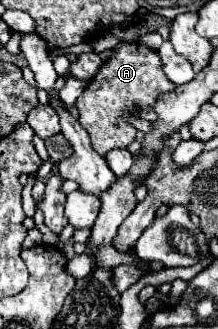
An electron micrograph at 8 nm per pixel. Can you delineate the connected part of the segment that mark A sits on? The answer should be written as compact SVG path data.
M119 43L117 51L101 65L97 75L87 83L85 91L77 99L79 121L91 137L91 145L99 155L107 155L111 149L127 149L135 141L137 129L125 119L125 115L137 117L139 109L153 111L157 95L171 93L175 83L163 73L163 61L157 51L141 43Z

